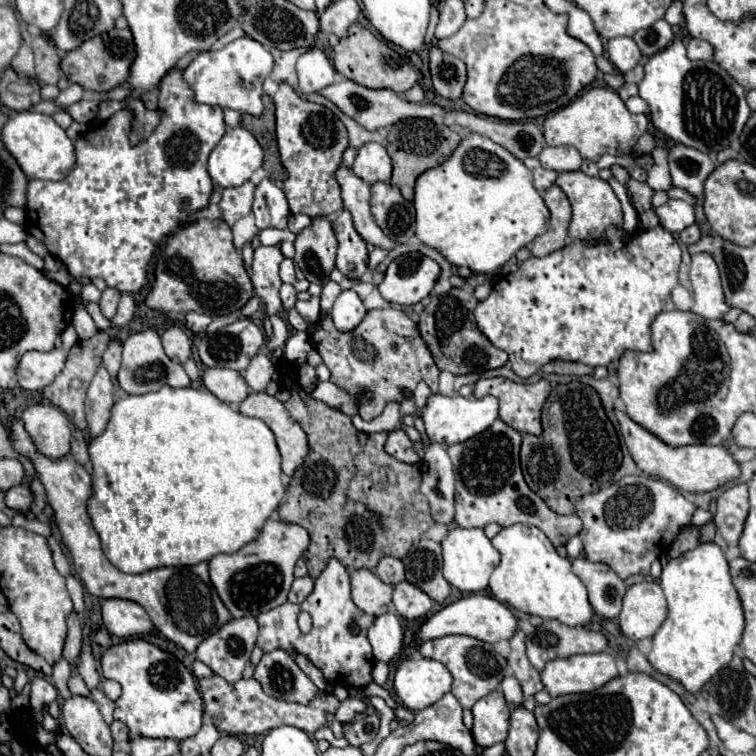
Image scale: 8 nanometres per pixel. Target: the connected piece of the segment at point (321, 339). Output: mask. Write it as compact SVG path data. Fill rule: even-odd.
M369 310L363 322L353 332L339 332L333 326L331 316L321 312L315 330L311 332L311 340L317 352L321 354L325 366L331 370L331 382L335 386L345 388L349 392L373 392L373 400L361 406L359 414L363 420L379 416L385 404L391 400L401 402L407 392L413 392L419 380L425 380L431 390L437 392L439 368L435 366L429 348L419 336L415 322L403 310ZM373 408L377 408L377 412L367 412Z

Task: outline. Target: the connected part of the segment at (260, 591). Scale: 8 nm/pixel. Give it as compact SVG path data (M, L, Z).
M267 520L261 534L243 546L235 554L217 554L209 560L209 576L211 582L233 614L233 618L243 616L259 616L261 612L269 612L283 602L287 602L287 594L293 584L293 566L299 556L309 546L309 534L303 526L283 522L283 520Z

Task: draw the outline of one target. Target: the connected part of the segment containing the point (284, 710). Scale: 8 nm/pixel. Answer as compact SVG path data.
M211 676L211 678L199 680L199 690L203 694L205 714L213 720L213 724L219 730L223 730L227 734L265 734L271 728L285 726L285 724L297 726L297 728L305 730L307 734L313 734L317 728L327 724L325 714L335 712L339 708L339 700L327 692L317 694L317 698L307 706L275 700L273 696L267 696L263 692L261 684L255 678L227 684L227 680L223 680L221 676Z

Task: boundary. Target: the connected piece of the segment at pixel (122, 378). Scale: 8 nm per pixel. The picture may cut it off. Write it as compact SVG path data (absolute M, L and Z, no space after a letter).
M149 328L149 330L141 330L131 334L125 342L123 342L123 362L121 362L121 370L117 374L117 382L119 386L127 392L127 394L147 394L147 392L155 392L161 386L169 384L173 388L185 388L191 384L187 372L183 370L181 364L175 364L161 346L161 338L157 334L157 330Z

